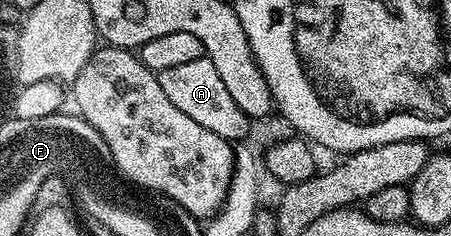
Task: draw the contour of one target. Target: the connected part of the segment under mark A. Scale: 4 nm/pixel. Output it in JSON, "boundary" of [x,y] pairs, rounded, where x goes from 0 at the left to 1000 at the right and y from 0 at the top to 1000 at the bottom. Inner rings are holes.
{"boundary":[[[459,242],[439,258],[410,258],[386,292],[353,305],[353,322],[368,411],[377,411],[377,428],[386,428],[386,445],[395,445],[412,496],[424,496],[428,513],[439,513],[439,530],[466,547],[466,564],[483,564],[483,581],[508,597],[548,581],[554,534],[550,487],[528,462],[519,411],[510,411],[510,390],[501,381],[492,326],[483,326],[483,292],[475,292]]]}

